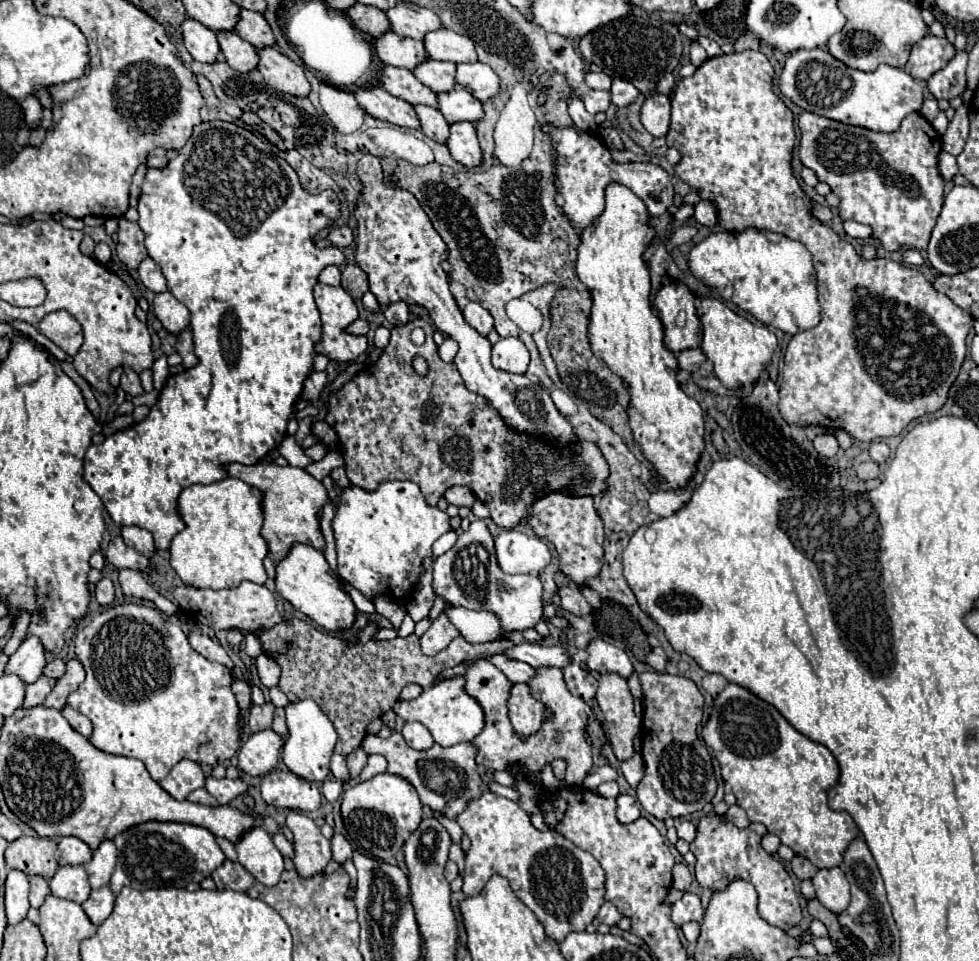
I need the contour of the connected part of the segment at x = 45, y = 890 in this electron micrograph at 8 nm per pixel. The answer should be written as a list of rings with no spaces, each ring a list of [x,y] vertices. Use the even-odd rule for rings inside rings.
[[[30,875],[30,905],[32,907],[40,907],[44,903],[44,897],[50,893],[50,887],[48,887],[48,881],[40,875]]]

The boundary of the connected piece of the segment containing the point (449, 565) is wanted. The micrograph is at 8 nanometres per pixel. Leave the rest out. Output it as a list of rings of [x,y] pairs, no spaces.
[[[472,521],[470,531],[462,533],[456,541],[456,545],[436,557],[434,561],[434,591],[446,599],[446,603],[454,605],[454,607],[466,607],[466,609],[488,609],[492,613],[496,613],[500,617],[500,623],[506,631],[526,631],[538,625],[538,621],[542,619],[542,583],[538,579],[538,575],[508,575],[504,573],[498,563],[496,563],[496,555],[494,555],[494,539],[488,531],[488,527],[484,525],[484,521]]]

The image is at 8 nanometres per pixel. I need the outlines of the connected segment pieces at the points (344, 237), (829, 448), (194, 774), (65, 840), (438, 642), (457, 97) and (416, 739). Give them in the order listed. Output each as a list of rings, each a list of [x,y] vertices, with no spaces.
[[[342,225],[342,227],[332,227],[330,233],[328,233],[328,239],[332,241],[332,245],[344,249],[344,247],[352,245],[354,235],[352,235],[352,231],[350,231],[346,225]]]
[[[816,435],[816,439],[814,439],[814,449],[816,449],[820,455],[824,455],[824,457],[832,457],[832,455],[836,455],[836,451],[838,451],[838,443],[836,443],[834,435]]]
[[[184,759],[176,767],[172,767],[172,771],[160,781],[160,787],[168,791],[174,799],[184,801],[188,793],[204,787],[204,773],[198,763]]]
[[[62,837],[58,841],[58,865],[82,865],[92,859],[92,849],[78,837]]]
[[[442,612],[440,613],[440,617],[430,625],[430,629],[420,637],[422,653],[424,655],[436,655],[444,647],[448,647],[454,637],[458,637],[458,631],[450,623],[450,619]]]
[[[454,89],[450,93],[438,93],[440,113],[448,123],[478,123],[484,119],[482,103],[464,89]]]
[[[404,723],[402,737],[412,749],[430,749],[434,745],[430,731],[422,723]]]

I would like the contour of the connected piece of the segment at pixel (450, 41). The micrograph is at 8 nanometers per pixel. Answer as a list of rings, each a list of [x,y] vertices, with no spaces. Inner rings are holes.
[[[438,29],[426,35],[424,39],[426,51],[430,59],[436,61],[452,61],[452,63],[474,63],[478,61],[476,47],[472,39],[458,35],[450,29]]]

